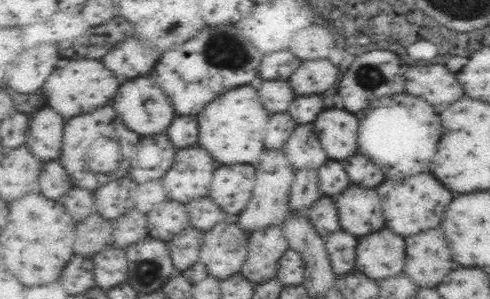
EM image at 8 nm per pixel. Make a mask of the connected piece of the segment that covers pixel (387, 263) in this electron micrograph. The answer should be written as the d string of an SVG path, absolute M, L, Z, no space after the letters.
M380 230L358 238L355 266L372 280L390 278L404 270L404 240L390 232Z

